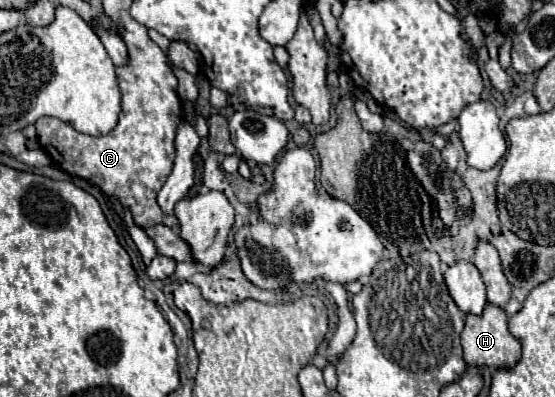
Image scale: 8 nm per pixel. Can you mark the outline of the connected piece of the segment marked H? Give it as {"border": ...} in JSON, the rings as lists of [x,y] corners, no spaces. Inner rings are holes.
{"border":[[[486,304],[484,308],[484,314],[482,316],[474,316],[474,314],[468,314],[466,316],[466,324],[464,324],[464,330],[460,334],[462,338],[462,346],[464,346],[464,360],[468,366],[472,368],[512,368],[518,364],[520,360],[520,342],[510,334],[508,330],[508,318],[506,318],[506,312],[494,304]]]}

